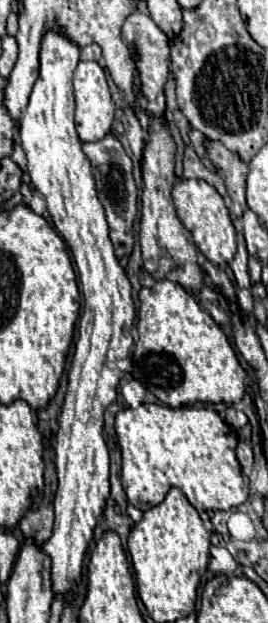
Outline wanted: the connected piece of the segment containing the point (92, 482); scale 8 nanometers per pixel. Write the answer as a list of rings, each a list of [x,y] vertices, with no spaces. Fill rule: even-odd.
[[[61,26],[47,28],[41,40],[39,78],[33,84],[29,104],[19,120],[21,146],[27,154],[31,184],[43,194],[55,228],[71,248],[73,260],[79,268],[85,302],[55,438],[59,476],[59,490],[53,502],[55,530],[43,546],[53,562],[53,590],[63,592],[65,600],[71,598],[73,586],[81,580],[83,556],[109,496],[109,452],[103,438],[103,412],[115,400],[115,390],[123,376],[117,362],[127,358],[133,346],[133,338],[125,336],[123,328],[131,328],[135,318],[131,284],[113,254],[105,212],[95,192],[93,170],[75,130],[73,72],[77,62],[79,46]]]

